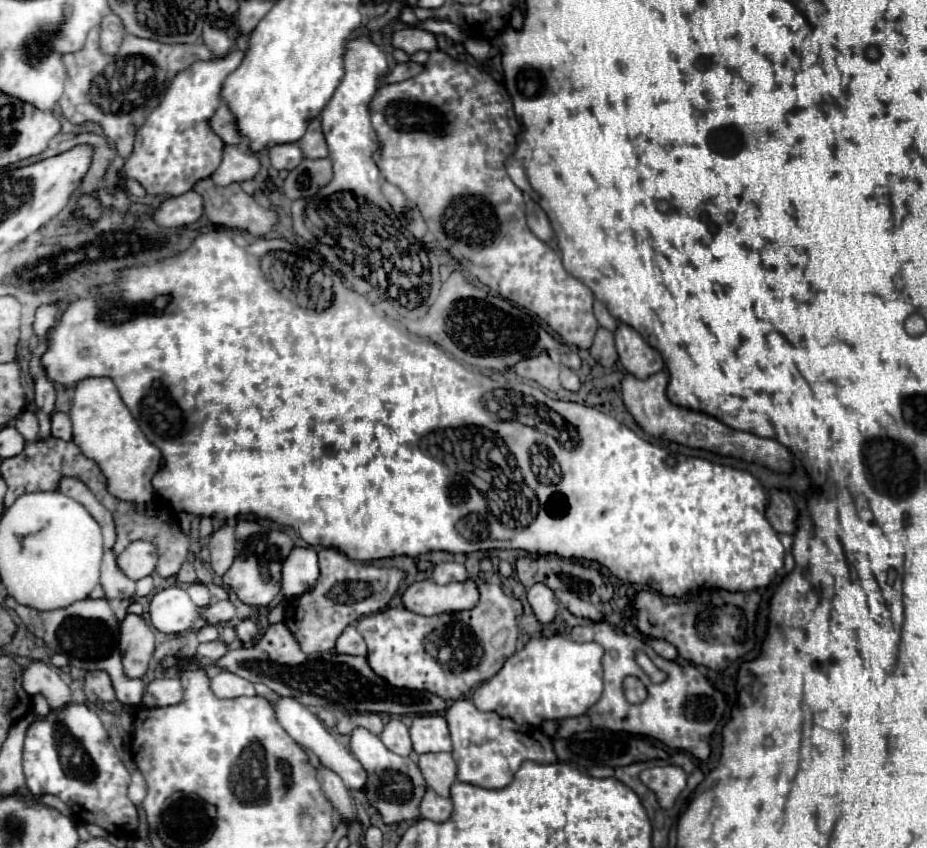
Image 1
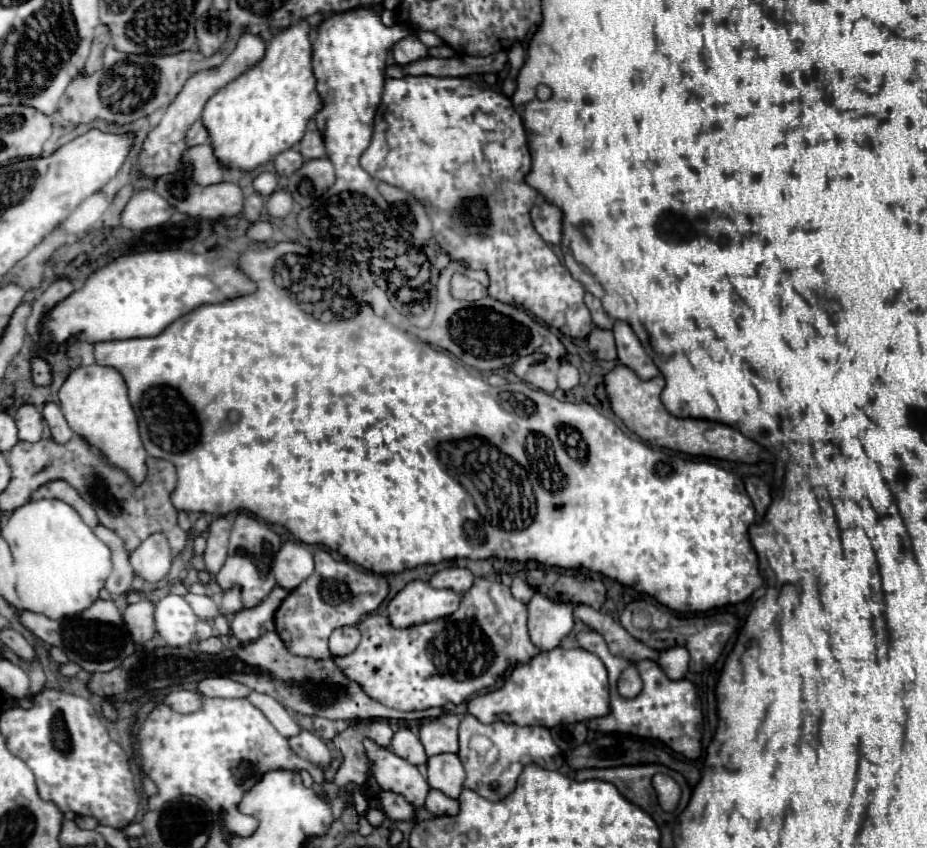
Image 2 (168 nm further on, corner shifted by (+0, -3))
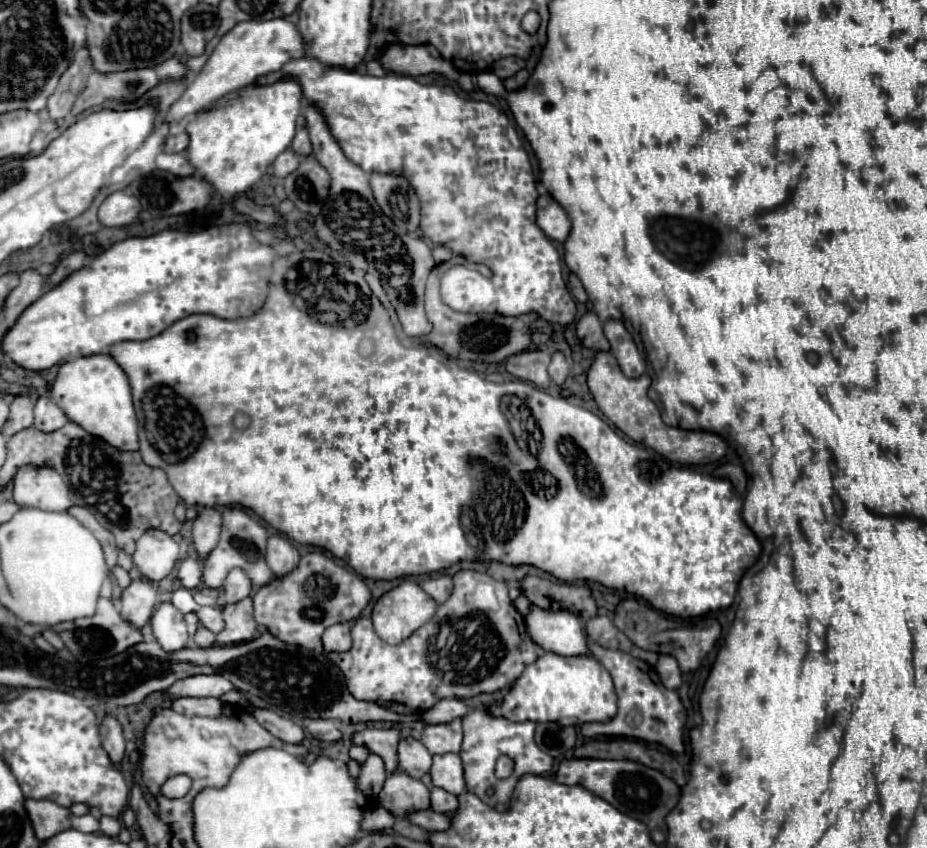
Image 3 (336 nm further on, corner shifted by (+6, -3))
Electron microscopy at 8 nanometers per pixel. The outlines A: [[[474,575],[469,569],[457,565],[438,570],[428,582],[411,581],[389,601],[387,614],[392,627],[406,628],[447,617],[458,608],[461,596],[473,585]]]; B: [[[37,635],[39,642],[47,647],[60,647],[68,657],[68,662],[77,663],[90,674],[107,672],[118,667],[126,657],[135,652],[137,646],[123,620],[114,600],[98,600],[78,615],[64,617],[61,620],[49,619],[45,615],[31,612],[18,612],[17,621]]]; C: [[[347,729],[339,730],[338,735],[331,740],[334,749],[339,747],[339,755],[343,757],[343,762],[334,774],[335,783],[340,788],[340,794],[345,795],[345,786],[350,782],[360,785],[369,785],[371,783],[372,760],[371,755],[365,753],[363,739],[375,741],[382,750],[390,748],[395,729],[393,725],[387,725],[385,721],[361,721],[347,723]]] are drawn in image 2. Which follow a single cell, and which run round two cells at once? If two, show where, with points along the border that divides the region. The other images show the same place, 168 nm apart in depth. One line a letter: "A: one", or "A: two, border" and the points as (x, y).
A: two, border (428, 581), (435, 588), (448, 588), (460, 596)
B: one
C: one

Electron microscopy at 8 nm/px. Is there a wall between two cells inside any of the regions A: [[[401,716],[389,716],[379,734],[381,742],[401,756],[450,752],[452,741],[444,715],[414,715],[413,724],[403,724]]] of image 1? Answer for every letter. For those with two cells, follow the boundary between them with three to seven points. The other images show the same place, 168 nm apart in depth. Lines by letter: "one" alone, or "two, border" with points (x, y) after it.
A: two, border (409, 724), (409, 741), (413, 753)

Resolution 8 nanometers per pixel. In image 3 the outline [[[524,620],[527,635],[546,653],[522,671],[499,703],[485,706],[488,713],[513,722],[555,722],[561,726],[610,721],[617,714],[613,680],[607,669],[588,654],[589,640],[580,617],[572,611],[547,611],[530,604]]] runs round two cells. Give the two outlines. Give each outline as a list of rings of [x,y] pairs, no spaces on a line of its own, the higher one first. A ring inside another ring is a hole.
[[[530,604],[529,612],[524,615],[527,635],[546,652],[557,653],[559,656],[582,656],[588,654],[588,638],[583,622],[576,613],[567,610],[547,611]]]
[[[546,652],[522,671],[499,703],[489,703],[485,708],[491,716],[505,717],[513,722],[581,726],[588,722],[610,721],[617,714],[617,694],[611,674],[591,654],[559,656]]]

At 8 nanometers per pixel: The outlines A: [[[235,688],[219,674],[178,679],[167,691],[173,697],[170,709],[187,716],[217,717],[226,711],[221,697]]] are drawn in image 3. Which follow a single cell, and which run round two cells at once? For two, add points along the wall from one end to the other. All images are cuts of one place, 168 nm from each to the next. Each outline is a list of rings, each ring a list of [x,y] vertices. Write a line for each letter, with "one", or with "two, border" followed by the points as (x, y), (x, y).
A: two, border (173, 698), (177, 696), (212, 696), (220, 699)

